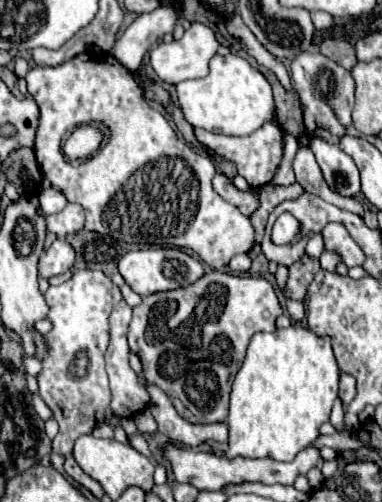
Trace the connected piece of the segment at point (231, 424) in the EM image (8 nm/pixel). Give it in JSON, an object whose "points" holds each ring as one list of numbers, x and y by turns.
{"points":[[302,325,276,329,274,333,256,333,248,345,246,359,234,379,230,393,230,413,226,417,230,439,226,457,272,457,276,461,292,461,298,451,312,445,320,437,320,425,330,419,332,403,338,397,338,377,340,369,332,353,330,339,322,339]]}

